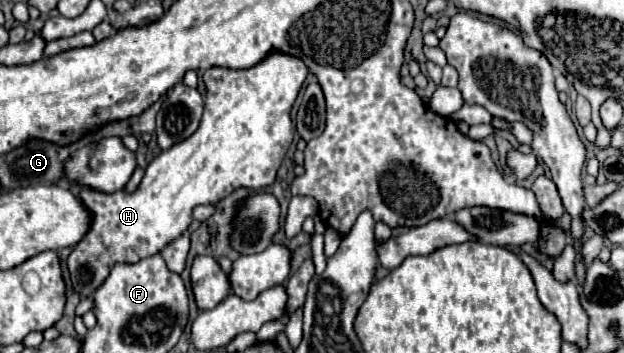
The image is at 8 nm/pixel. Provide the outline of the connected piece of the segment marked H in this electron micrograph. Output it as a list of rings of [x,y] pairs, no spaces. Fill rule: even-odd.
[[[269,53],[267,59],[257,63],[251,69],[235,71],[225,67],[211,67],[203,73],[203,83],[207,87],[205,95],[205,111],[199,129],[185,141],[173,145],[167,151],[161,151],[145,169],[145,175],[137,187],[137,191],[127,193],[99,193],[91,191],[89,187],[81,187],[79,199],[91,213],[89,233],[73,247],[71,255],[67,257],[67,269],[71,277],[73,291],[85,299],[91,297],[99,287],[101,281],[109,275],[109,269],[115,263],[137,263],[145,257],[159,253],[169,241],[177,239],[193,221],[193,209],[197,205],[209,205],[225,199],[239,187],[263,189],[269,187],[275,177],[277,169],[293,141],[293,125],[291,125],[291,107],[297,99],[297,93],[309,75],[307,65],[291,55],[283,53]]]

